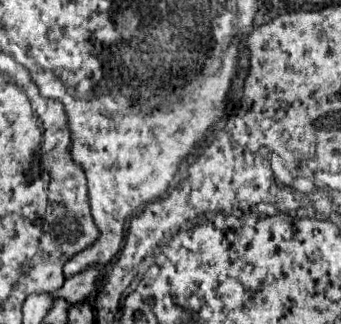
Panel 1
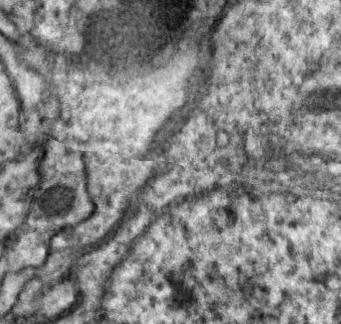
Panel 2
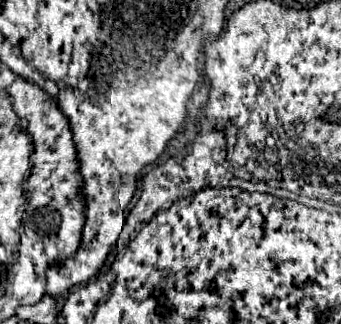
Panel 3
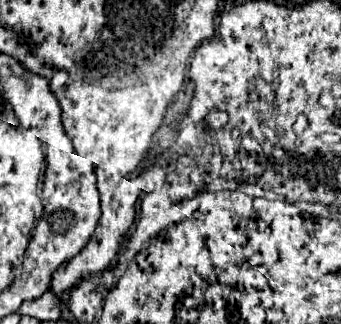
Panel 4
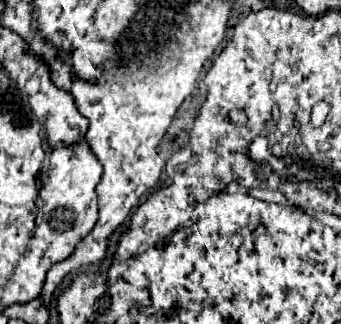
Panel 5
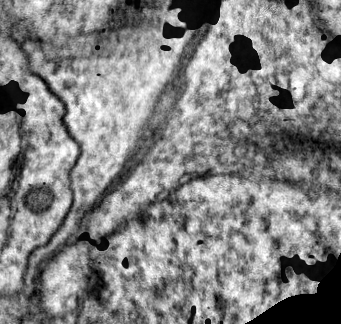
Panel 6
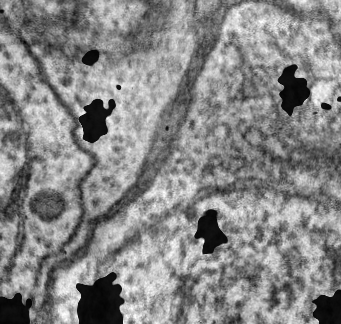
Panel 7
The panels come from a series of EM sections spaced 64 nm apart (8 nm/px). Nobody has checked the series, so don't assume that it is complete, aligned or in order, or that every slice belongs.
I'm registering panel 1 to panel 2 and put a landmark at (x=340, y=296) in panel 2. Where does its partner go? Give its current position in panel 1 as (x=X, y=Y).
(x=338, y=306)

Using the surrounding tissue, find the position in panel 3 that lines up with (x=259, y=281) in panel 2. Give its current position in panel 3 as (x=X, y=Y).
(x=238, y=285)

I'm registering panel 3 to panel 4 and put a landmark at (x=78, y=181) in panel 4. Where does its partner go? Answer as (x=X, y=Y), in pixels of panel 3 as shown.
(x=68, y=179)

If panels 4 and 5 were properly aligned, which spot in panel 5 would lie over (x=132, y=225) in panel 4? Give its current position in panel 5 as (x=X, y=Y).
(x=130, y=230)

